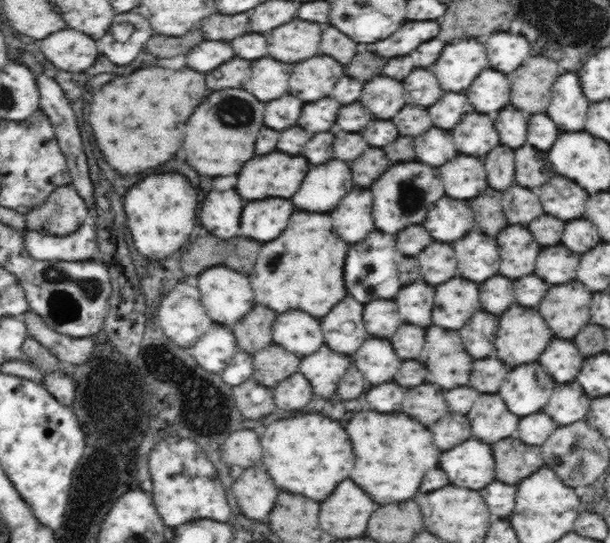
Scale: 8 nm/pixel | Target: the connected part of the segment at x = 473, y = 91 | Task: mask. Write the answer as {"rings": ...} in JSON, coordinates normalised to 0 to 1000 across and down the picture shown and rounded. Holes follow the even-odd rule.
{"rings":[[[790,131],[767,168],[770,190],[784,208],[816,208],[810,201],[833,190],[833,145],[816,131]],[[803,201],[803,204],[800,204]]]}

